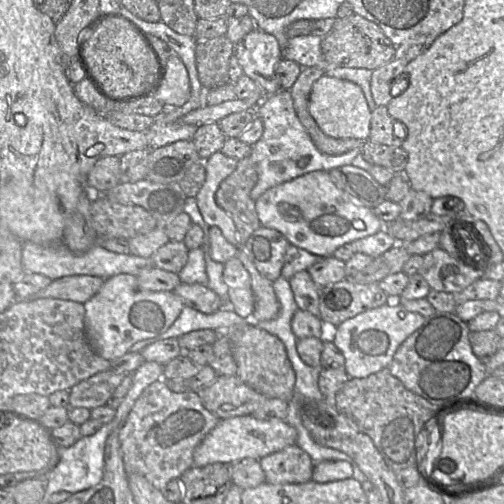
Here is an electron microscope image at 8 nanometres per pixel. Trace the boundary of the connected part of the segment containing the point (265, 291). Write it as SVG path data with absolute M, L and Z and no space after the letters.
M241 250L236 255L244 268L248 271L251 279L251 288L255 299L255 309L252 314L253 320L272 320L280 312L280 304L273 289L273 283L262 277L250 259Z

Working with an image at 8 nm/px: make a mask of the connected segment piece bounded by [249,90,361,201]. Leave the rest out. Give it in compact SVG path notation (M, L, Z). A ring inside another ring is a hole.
M280 90L273 95L264 96L259 105L249 110L255 110L256 117L260 118L263 123L263 134L255 144L251 145L250 153L258 170L258 181L251 191L251 198L254 201L266 190L289 182L306 173L329 171L341 166L351 165L354 158L361 153L361 147L335 156L320 152L299 121L292 96L288 90ZM305 157L309 158L309 163L304 168L301 168L299 161Z

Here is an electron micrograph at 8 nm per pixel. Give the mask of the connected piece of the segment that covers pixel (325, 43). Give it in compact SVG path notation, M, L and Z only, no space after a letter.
M358 14L337 19L331 31L322 38L321 49L328 69L343 67L375 70L390 62L395 55L391 40L381 28Z

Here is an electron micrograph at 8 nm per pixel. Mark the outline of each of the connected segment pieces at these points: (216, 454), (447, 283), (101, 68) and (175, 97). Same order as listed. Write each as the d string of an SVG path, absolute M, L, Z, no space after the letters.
M252 415L220 419L219 423L197 446L193 466L214 463L232 464L245 458L260 460L288 446L296 445L297 430L283 419L260 420Z
M437 248L423 256L423 263L418 272L432 290L457 293L482 277L483 271L477 270L451 257L446 251Z
M109 18L97 24L80 50L81 61L99 88L112 96L140 93L157 75L154 52L137 33L134 23L126 18Z
M173 54L165 66L161 87L154 95L164 106L180 107L190 98L190 81L187 69L177 54Z

